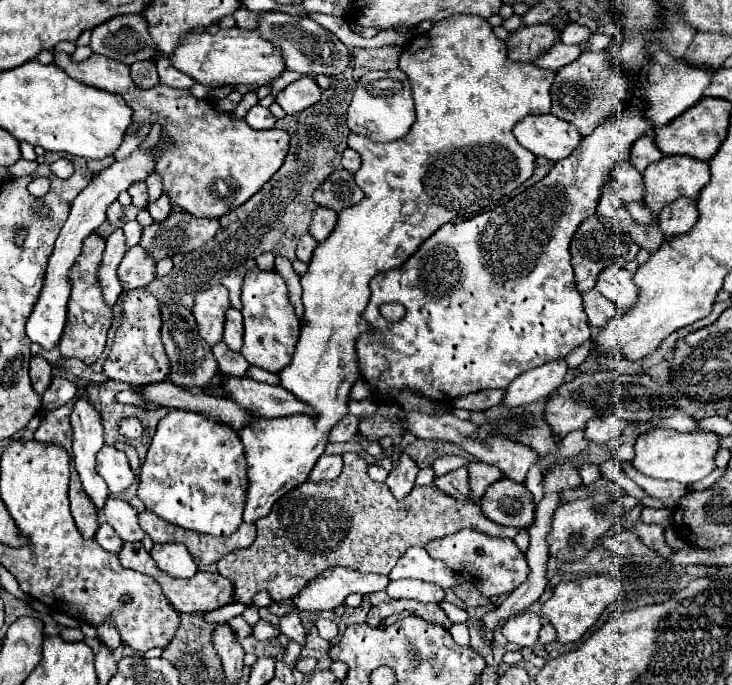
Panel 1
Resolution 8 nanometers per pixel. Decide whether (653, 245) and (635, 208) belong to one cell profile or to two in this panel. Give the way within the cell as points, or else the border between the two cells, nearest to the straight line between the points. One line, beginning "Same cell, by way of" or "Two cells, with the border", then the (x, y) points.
Two cells, with the border (635, 222), (640, 225), (648, 225), (655, 219)

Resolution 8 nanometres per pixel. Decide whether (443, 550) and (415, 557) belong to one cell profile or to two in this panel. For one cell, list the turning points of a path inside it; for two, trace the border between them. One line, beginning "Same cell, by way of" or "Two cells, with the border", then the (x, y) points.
Two cells, with the border (425, 547), (432, 558), (445, 562), (454, 572), (461, 574), (463, 579)

